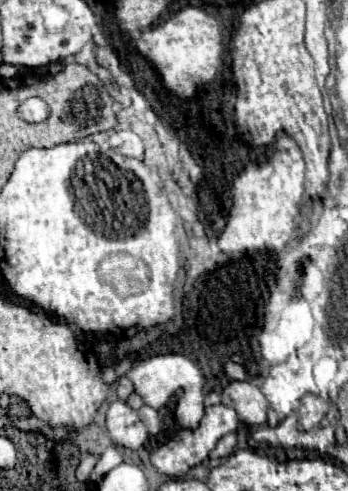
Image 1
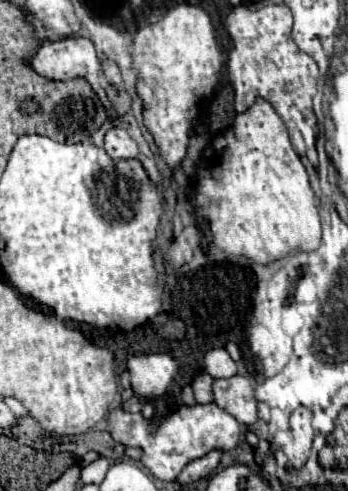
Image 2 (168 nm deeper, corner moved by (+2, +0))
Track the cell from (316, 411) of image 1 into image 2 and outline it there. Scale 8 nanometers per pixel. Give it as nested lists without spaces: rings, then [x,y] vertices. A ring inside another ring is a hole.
[[[298,407],[290,415],[290,429],[280,431],[270,439],[276,449],[276,461],[284,467],[302,467],[310,455],[312,437],[312,411],[308,407]]]

